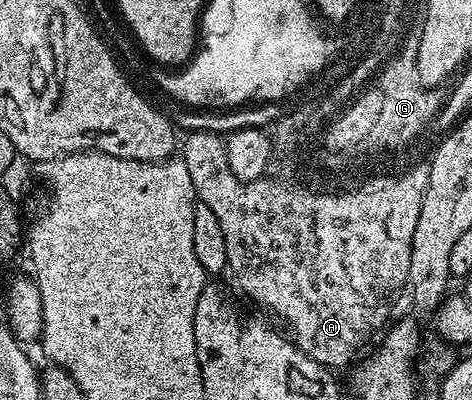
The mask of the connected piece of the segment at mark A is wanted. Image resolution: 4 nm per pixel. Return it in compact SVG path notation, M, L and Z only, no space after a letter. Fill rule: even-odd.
M188 132L182 138L182 157L198 201L214 212L222 227L222 236L226 236L230 274L236 277L241 292L250 301L277 314L292 329L292 341L306 356L329 368L355 363L356 353L389 325L392 297L409 281L414 230L418 228L418 216L428 187L427 165L416 166L409 174L400 174L397 178L376 178L369 190L361 188L344 198L300 197L287 194L279 187L254 186L238 180L238 176L230 172L224 143L219 133Z

